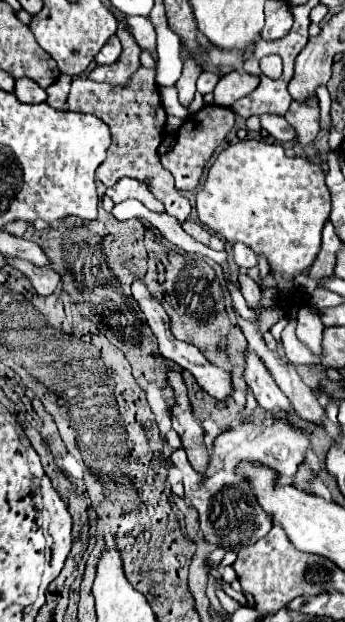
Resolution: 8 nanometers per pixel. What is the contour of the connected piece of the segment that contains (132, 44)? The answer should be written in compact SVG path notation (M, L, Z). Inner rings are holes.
M118 22L118 38L122 45L122 53L120 58L114 64L108 66L96 66L88 78L96 80L96 82L110 82L110 84L124 84L130 80L130 76L136 72L136 68L140 68L141 62L138 56L141 54L141 49L134 36L130 34L130 30L126 28L126 24Z

